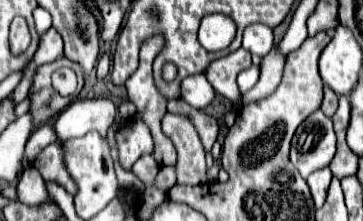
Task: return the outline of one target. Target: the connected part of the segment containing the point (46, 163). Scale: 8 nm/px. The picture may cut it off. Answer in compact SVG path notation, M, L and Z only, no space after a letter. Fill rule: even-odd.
M58 142L52 143L36 157L34 167L40 171L44 181L56 181L60 183L68 193L74 195L76 187L74 181L70 179L66 167L62 167L62 149Z

